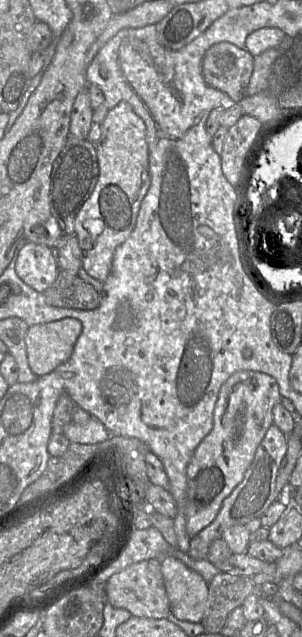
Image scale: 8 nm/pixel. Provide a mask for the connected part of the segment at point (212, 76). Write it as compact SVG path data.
M230 42L214 44L202 60L204 80L209 86L227 94L232 102L239 102L246 95L254 57Z

